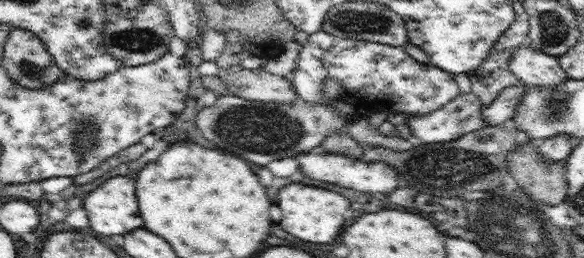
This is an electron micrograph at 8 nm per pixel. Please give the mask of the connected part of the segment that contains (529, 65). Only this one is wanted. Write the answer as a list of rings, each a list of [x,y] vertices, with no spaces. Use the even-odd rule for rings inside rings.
[[[527,43],[515,50],[509,67],[520,81],[523,81],[526,85],[537,86],[538,88],[555,88],[559,82],[568,78],[568,75],[558,62],[558,57],[538,52],[538,50],[534,50]]]

